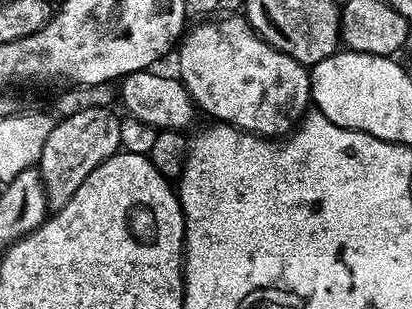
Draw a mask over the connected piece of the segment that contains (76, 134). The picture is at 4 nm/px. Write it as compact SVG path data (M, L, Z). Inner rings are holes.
M111 108L82 110L55 122L52 133L48 133L48 141L44 141L44 153L37 161L37 168L42 172L42 184L46 190L46 205L51 212L58 211L68 201L72 201L72 193L84 185L88 173L96 169L108 157L117 155L121 143L121 125L123 120L113 115Z

